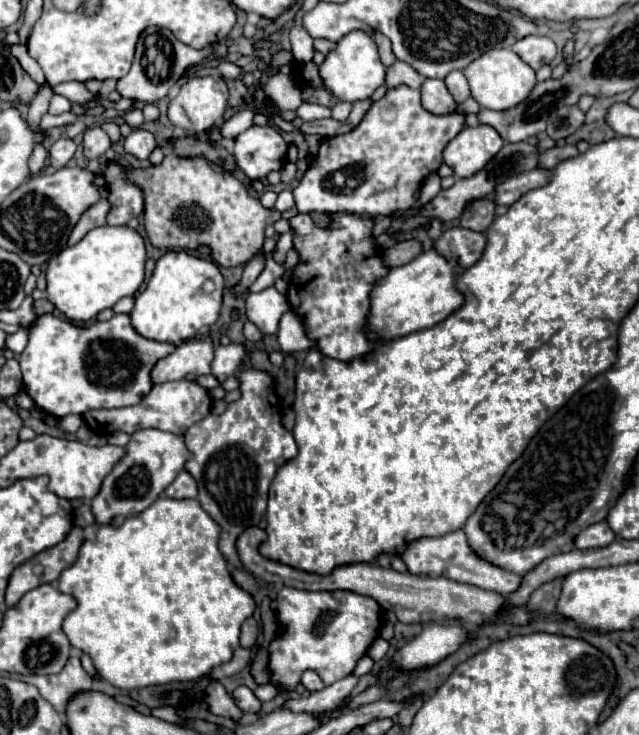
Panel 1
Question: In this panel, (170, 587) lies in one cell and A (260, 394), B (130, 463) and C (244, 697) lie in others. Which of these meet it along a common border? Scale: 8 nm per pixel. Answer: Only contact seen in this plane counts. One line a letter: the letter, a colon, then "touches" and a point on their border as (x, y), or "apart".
A: touches (218, 526)
B: touches (130, 516)
C: apart

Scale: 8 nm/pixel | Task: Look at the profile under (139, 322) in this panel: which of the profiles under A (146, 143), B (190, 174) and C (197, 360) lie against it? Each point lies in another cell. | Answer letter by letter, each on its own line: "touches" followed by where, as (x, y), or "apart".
A: apart
B: touches (178, 248)
C: touches (191, 338)

